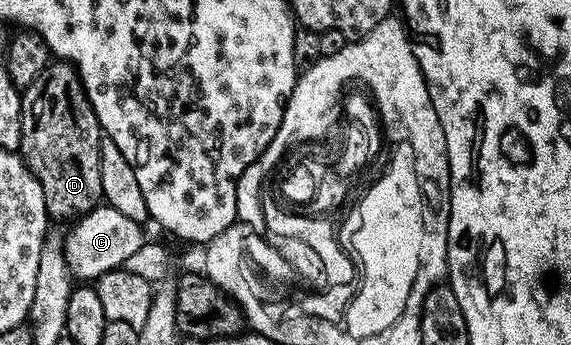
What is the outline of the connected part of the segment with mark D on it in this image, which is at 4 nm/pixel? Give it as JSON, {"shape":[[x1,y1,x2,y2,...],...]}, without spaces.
{"shape":[[64,61,50,62,49,66,43,69,43,73,39,73,39,77,35,77,35,81,31,81,31,85,24,88,21,96,21,146,19,154,31,169,33,176,39,181,39,185,43,189,43,197,45,198,45,209,54,220,76,220,78,217,86,215,86,213,102,202,101,178,99,177,99,153,101,152,102,138,101,122,95,117,95,109,89,103,89,98,85,96,85,86,81,83,81,76,78,75,77,69,72,63]]}

